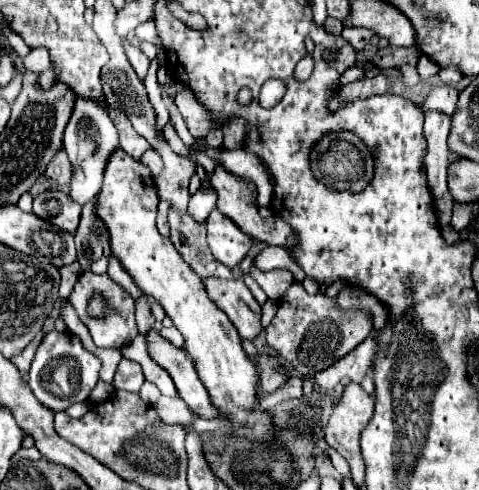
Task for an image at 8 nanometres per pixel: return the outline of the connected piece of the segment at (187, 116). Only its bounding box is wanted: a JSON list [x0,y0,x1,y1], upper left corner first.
[175,88,211,138]

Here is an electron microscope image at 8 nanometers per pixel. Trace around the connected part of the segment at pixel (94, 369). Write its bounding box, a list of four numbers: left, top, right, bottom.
[27,330,101,412]

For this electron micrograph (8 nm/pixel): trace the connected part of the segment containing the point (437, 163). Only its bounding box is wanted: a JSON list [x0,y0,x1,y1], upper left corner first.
[425,110,451,198]

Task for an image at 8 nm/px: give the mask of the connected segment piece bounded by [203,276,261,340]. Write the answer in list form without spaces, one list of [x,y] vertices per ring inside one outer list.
[[[203,278],[207,296],[235,324],[241,338],[253,340],[261,332],[261,306],[239,278]]]

